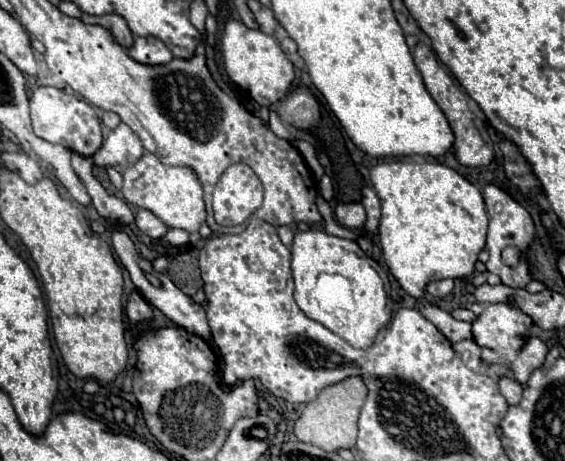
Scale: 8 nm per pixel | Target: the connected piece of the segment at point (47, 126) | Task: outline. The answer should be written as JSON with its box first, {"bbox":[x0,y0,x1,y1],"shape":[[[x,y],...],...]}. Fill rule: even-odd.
{"bbox":[30,86,102,156],"shape":[[[40,86],[30,96],[30,116],[32,116],[32,128],[34,134],[52,142],[62,144],[64,148],[80,154],[80,156],[94,156],[96,150],[102,146],[102,128],[100,120],[94,112],[94,108],[58,88],[52,86]]]}

